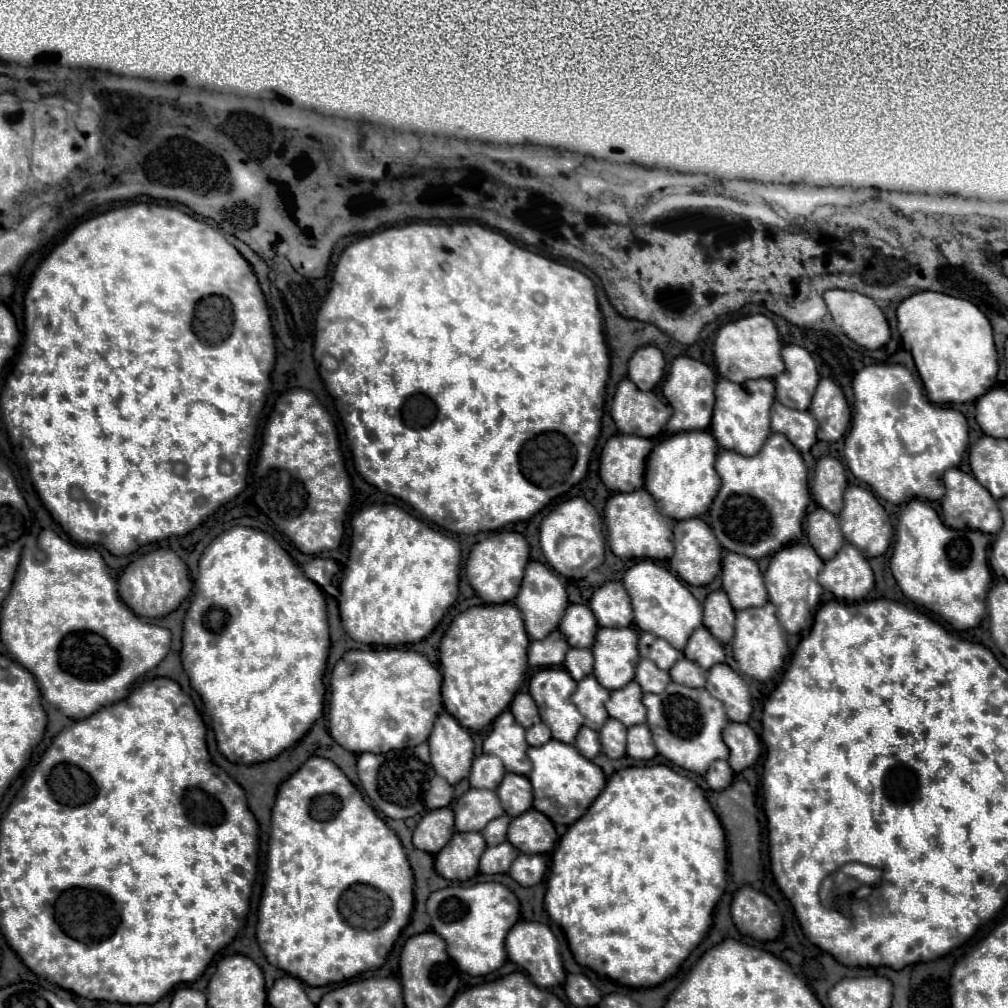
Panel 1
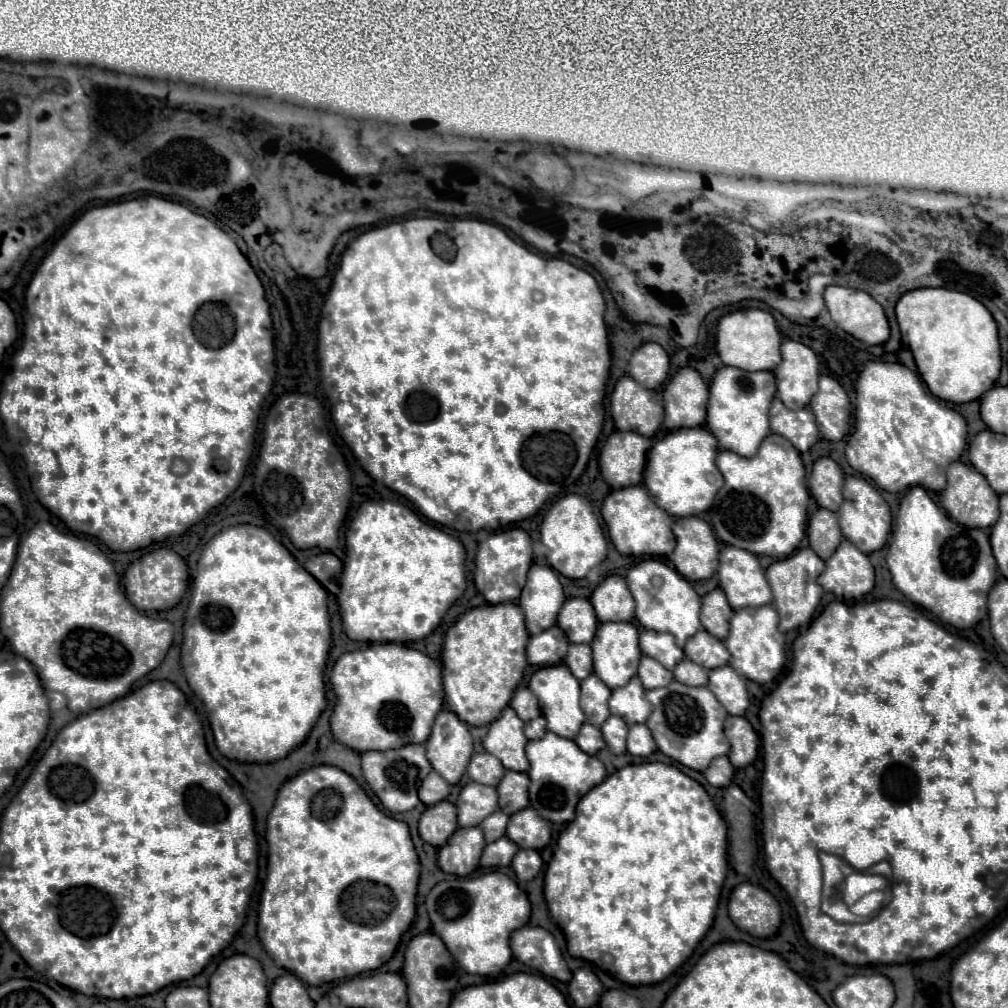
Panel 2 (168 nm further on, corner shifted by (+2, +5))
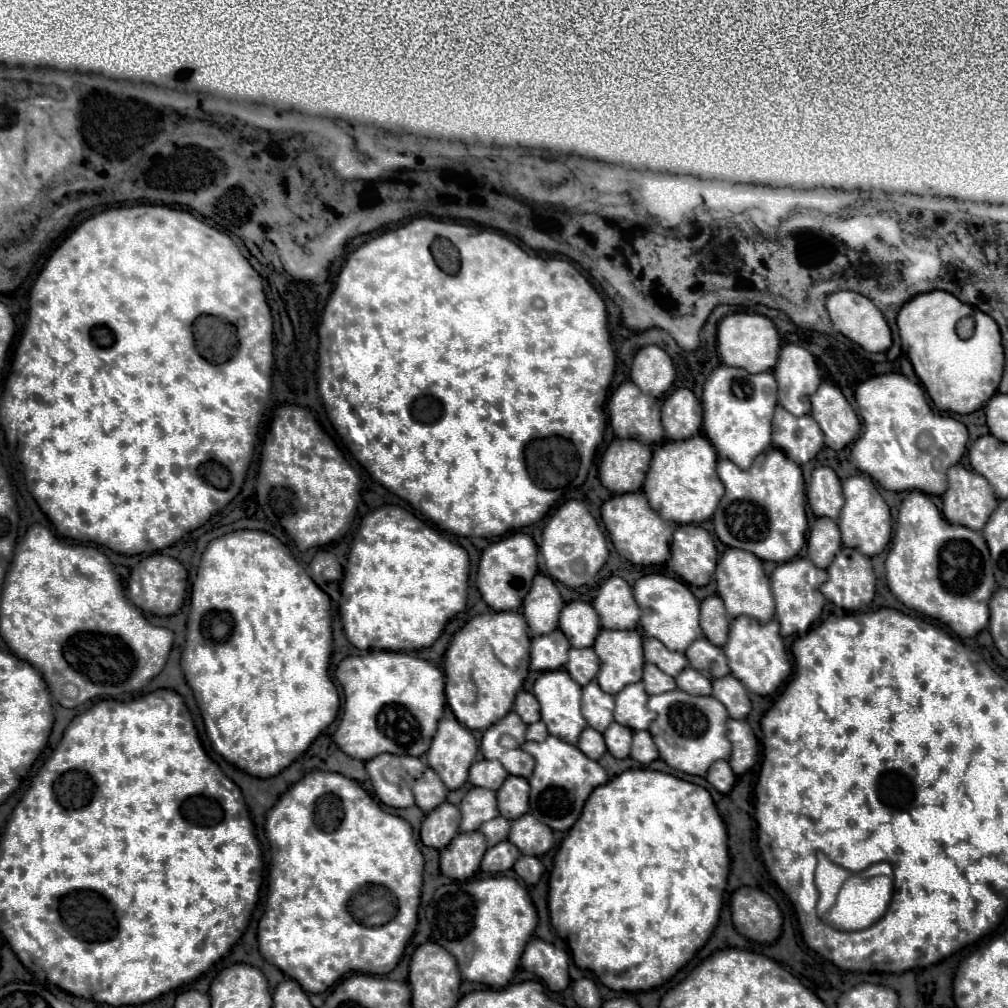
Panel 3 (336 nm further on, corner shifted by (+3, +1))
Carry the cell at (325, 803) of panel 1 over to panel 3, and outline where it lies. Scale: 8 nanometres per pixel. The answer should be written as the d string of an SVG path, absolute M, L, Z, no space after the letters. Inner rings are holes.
M312 771L306 777L302 777L296 785L292 785L278 799L278 803L268 811L266 838L269 842L271 861L267 867L270 872L268 901L266 901L268 909L258 923L258 949L260 949L262 957L268 963L276 965L290 979L298 981L302 985L302 989L306 989L306 993L322 993L348 973L372 973L372 975L390 973L398 965L398 961L404 953L404 947L413 937L414 929L418 925L418 905L420 905L424 857L416 847L410 823L398 815L390 815L390 813L382 811L378 807L378 803L354 779L348 779L340 773L330 773L330 771Z

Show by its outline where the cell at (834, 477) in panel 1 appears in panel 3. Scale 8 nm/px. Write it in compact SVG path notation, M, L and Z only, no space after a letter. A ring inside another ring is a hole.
M816 467L808 485L808 503L816 517L838 519L842 509L842 487L834 469Z

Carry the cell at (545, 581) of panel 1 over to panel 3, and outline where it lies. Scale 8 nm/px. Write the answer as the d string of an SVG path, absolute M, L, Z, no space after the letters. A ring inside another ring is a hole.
M536 575L526 601L522 603L522 613L530 627L530 635L546 635L558 627L558 617L564 607L564 601L554 585L554 581L546 575Z

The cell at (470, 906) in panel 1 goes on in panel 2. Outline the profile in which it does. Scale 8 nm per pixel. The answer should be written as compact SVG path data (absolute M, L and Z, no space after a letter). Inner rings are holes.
M499 871L485 873L473 879L453 879L437 883L427 899L425 907L431 919L433 933L443 939L455 963L471 975L499 975L511 961L509 935L529 921L531 905L517 887L517 883Z

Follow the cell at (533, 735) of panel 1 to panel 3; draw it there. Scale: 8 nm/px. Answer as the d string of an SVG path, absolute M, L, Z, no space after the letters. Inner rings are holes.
M536 721L534 725L528 725L528 733L526 733L528 741L544 741L546 737L548 737L548 731L546 731L546 725L542 721Z

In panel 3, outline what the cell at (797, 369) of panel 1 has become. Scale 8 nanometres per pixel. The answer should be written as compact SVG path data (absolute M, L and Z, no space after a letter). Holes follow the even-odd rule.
M784 345L774 367L774 377L780 387L778 403L792 415L810 413L810 397L820 385L818 365L812 353L800 345Z

